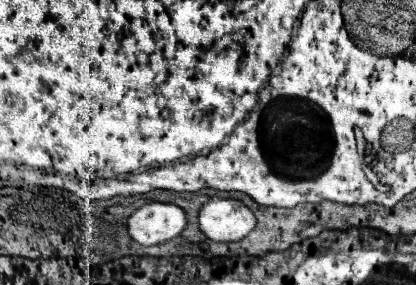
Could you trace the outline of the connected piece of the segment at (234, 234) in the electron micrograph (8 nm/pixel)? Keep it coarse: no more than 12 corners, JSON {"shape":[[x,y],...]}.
{"shape":[[212,198],[198,228],[214,242],[236,242],[256,228],[238,200]]}

